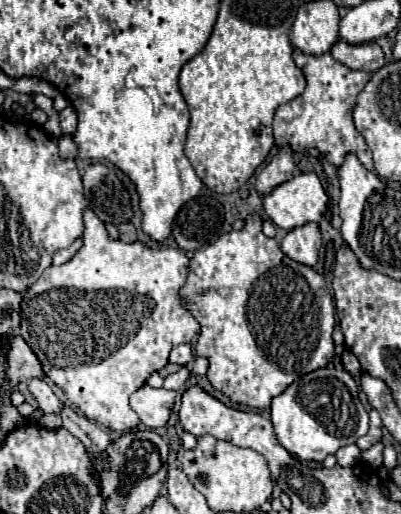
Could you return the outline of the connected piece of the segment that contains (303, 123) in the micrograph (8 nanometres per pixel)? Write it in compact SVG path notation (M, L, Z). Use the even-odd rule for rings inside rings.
M296 48L294 62L306 76L306 90L298 98L278 106L278 110L274 114L276 144L278 146L290 144L292 150L316 148L334 166L340 166L344 156L348 152L354 152L358 156L358 160L368 170L372 170L372 154L370 154L362 134L358 134L358 130L354 128L354 120L352 120L356 96L362 92L362 88L372 78L372 74L350 70L348 66L334 60L328 52L322 56L312 56L312 54L302 54Z

